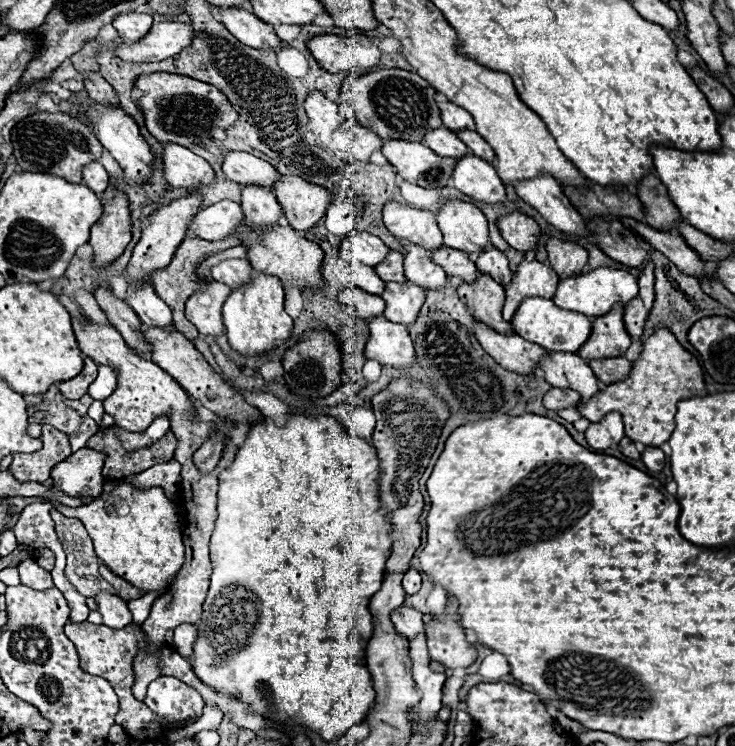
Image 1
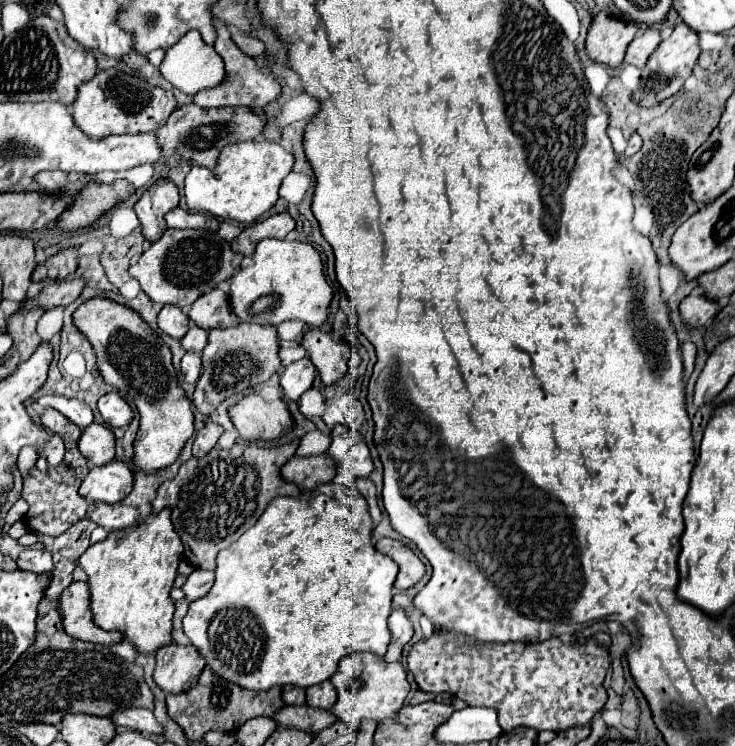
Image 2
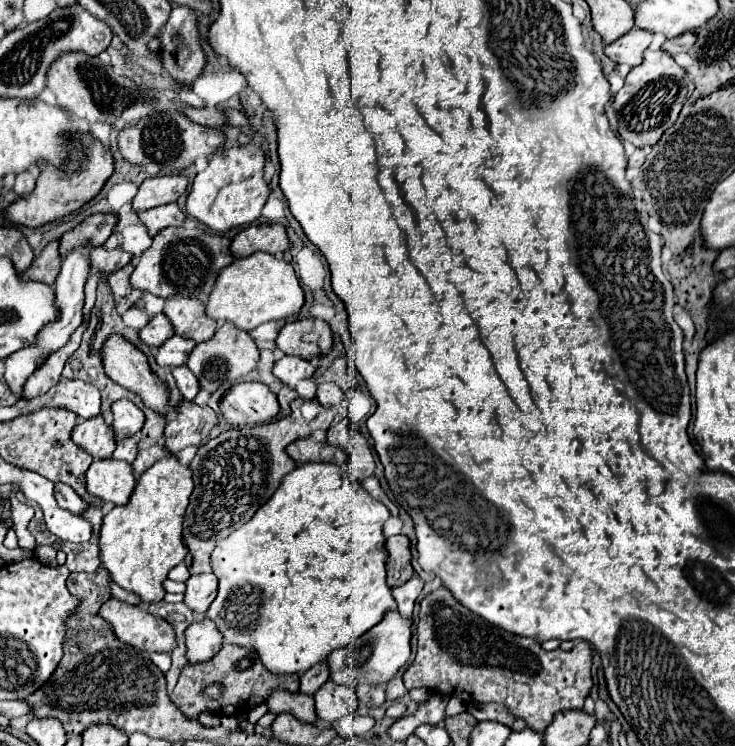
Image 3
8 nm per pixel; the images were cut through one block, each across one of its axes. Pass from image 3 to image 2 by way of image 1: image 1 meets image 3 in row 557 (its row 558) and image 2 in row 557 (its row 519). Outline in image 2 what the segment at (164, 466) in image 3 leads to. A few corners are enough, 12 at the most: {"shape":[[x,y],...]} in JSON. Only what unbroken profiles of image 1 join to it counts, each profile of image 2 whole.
{"shape":[[170,510],[76,560],[94,624],[172,644],[184,548]]}

